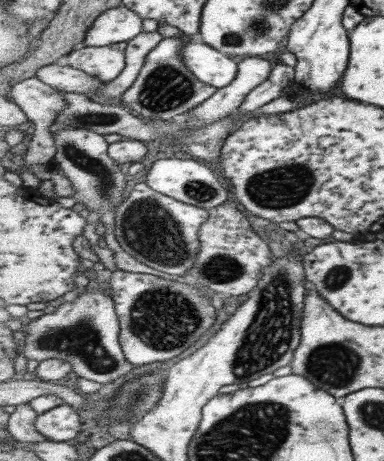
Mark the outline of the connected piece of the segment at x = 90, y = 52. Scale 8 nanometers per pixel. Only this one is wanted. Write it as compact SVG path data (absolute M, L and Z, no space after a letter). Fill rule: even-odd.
M128 42L91 47L83 45L66 56L63 65L89 73L92 77L101 79L104 83L118 80L126 69L126 49Z

